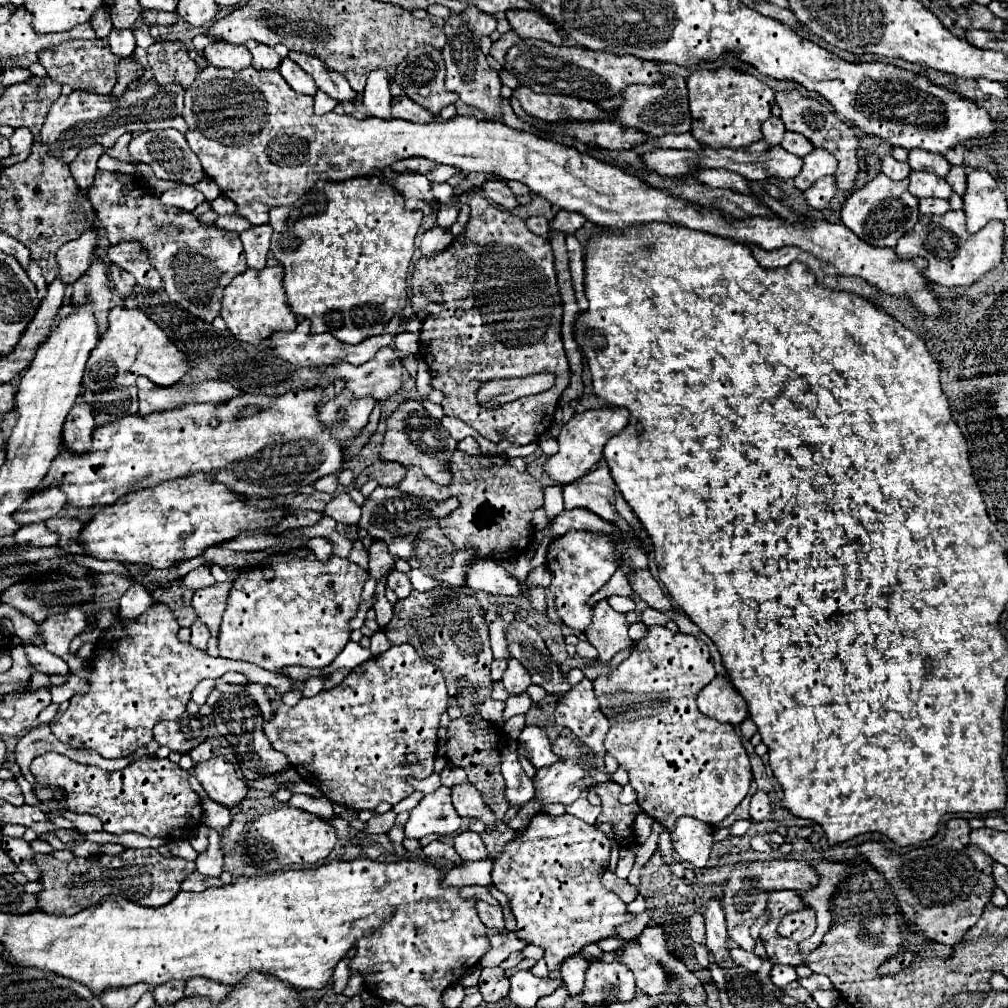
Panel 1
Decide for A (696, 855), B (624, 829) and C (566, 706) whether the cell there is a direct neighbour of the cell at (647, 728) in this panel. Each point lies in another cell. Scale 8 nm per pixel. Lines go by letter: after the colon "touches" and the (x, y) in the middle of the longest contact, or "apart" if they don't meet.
A: touches (692, 817)
B: touches (640, 806)
C: touches (603, 714)

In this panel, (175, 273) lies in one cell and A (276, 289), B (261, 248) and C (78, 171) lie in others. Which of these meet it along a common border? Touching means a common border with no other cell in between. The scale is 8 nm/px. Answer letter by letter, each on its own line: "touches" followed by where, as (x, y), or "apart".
A: touches (226, 286)
B: touches (243, 250)
C: touches (92, 182)

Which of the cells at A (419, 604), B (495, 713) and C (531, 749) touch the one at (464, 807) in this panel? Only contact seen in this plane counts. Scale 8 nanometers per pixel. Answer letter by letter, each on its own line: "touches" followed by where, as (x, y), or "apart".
A: touches (483, 800)
B: apart
C: apart

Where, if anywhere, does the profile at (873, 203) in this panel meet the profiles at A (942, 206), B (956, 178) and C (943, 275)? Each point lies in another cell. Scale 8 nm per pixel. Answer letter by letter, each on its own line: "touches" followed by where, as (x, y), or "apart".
A: touches (918, 207)
B: apart
C: touches (907, 231)

